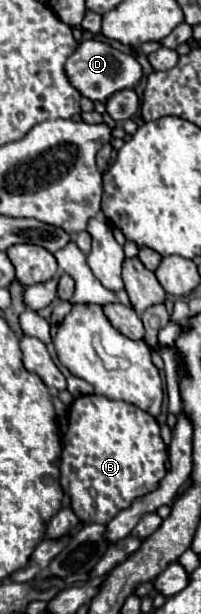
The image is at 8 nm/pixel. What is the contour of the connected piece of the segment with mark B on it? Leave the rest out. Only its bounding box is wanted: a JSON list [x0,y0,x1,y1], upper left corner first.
[60,395,168,525]

